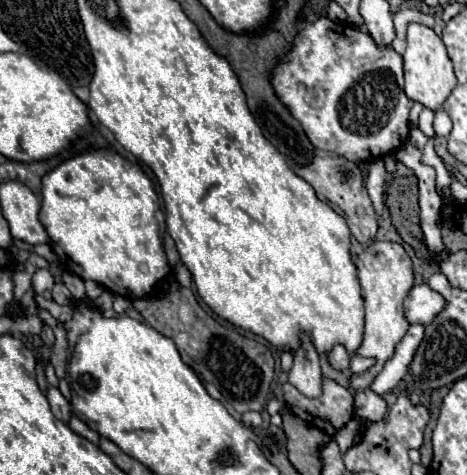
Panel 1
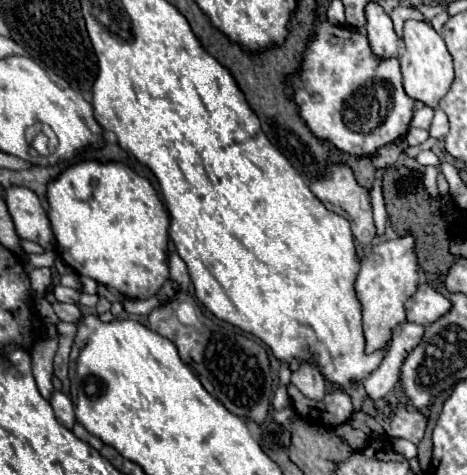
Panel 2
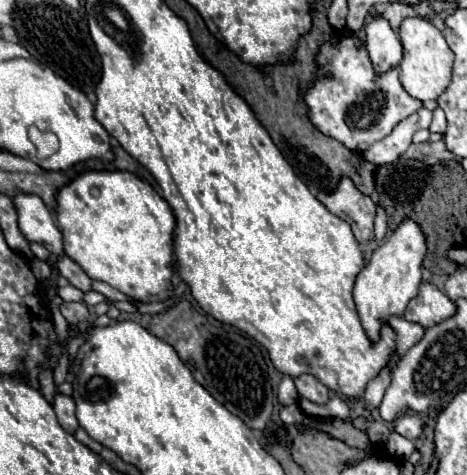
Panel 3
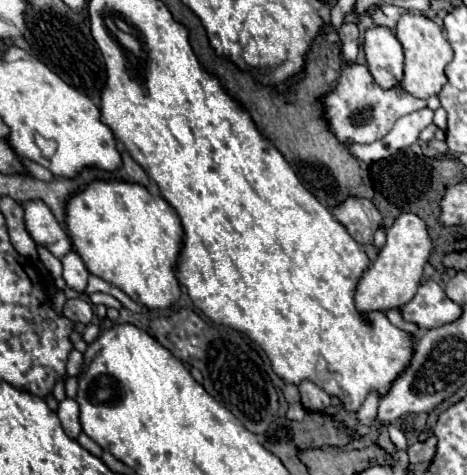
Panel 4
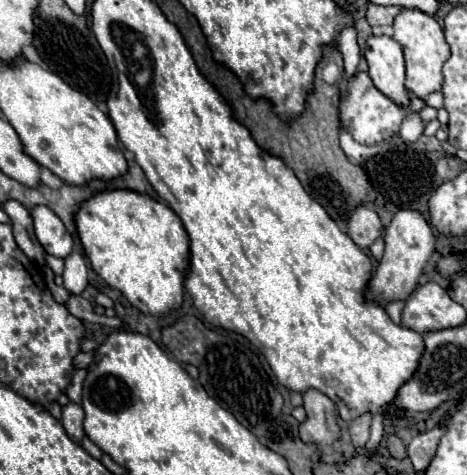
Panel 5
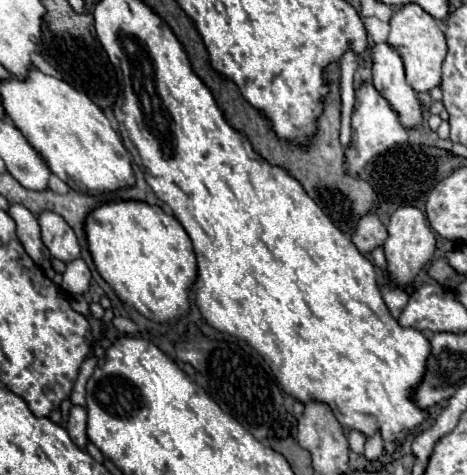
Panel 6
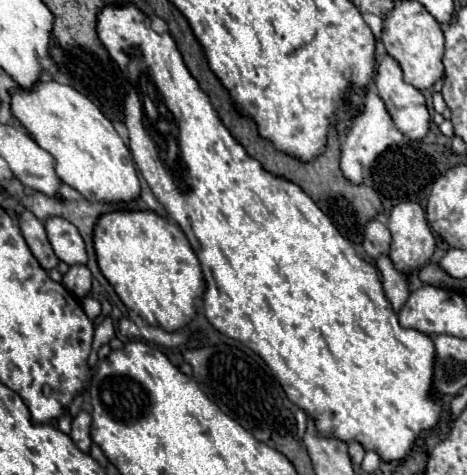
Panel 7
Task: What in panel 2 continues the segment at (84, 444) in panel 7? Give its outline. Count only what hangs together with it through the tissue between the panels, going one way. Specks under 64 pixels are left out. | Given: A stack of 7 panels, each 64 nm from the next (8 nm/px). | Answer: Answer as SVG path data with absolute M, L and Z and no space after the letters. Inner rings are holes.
M54 392L52 398L50 398L50 404L52 404L54 412L56 412L58 422L60 422L62 426L66 426L68 430L72 430L72 426L76 424L72 400L70 400L66 394L62 394L62 392Z

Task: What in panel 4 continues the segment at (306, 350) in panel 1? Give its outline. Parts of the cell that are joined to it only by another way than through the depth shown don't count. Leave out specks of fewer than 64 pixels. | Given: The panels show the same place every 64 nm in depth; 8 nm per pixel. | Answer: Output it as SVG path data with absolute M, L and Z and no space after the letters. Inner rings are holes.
M308 380L302 382L298 388L300 388L302 404L304 404L304 408L310 410L310 412L322 412L326 406L332 404L332 398L330 398L322 388L318 388L316 384L312 384L312 382L308 382Z

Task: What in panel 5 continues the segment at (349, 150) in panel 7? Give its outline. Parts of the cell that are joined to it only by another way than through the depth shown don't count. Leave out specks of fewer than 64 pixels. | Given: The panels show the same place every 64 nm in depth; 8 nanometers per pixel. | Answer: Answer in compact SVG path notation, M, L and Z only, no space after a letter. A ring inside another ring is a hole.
M358 72L354 74L344 86L342 86L342 96L340 96L340 120L342 126L350 130L352 138L360 144L366 146L374 146L380 144L384 140L390 140L398 134L398 128L402 124L402 120L408 116L408 112L418 112L422 110L426 104L420 98L412 98L410 108L400 108L398 104L392 104L392 100L388 100L388 96L384 96L370 80L370 76L366 72Z

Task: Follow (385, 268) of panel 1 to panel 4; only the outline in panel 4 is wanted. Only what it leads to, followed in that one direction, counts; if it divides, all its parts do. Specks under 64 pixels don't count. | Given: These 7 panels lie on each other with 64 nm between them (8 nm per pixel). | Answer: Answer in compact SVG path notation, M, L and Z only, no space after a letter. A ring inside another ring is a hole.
M412 212L400 214L394 224L386 230L386 246L380 250L378 260L364 272L358 288L356 288L356 306L360 312L380 310L386 312L390 308L402 308L420 286L424 264L428 262L432 252L432 238L422 218Z

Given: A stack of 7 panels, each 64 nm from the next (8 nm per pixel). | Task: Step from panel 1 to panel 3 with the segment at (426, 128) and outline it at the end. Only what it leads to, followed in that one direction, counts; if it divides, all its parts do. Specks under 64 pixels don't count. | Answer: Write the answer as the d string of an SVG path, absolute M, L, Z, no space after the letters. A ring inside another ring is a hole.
M420 108L418 112L410 114L408 118L400 120L396 128L380 142L372 144L368 150L362 152L362 156L380 166L380 164L392 164L408 149L412 144L412 136L420 128L428 128L432 122L432 110Z

